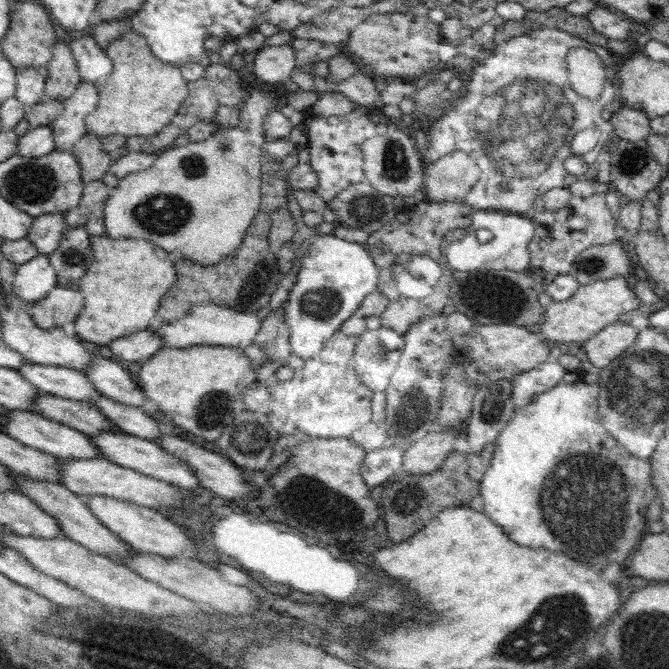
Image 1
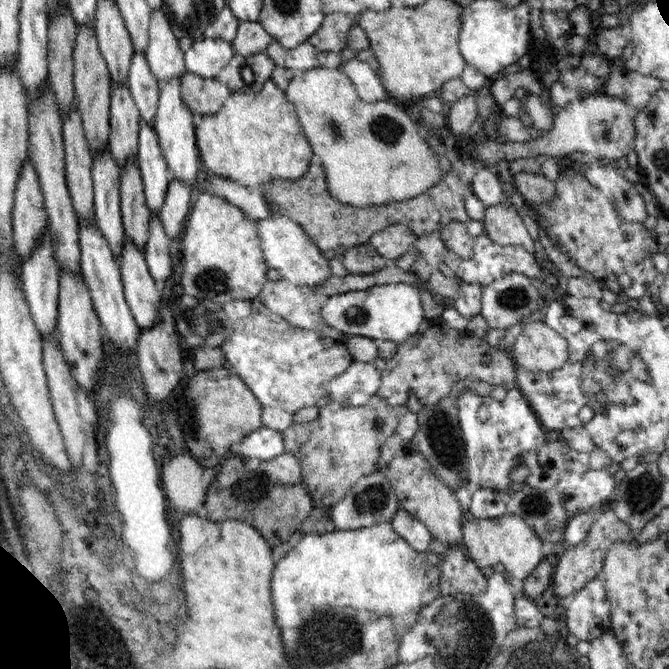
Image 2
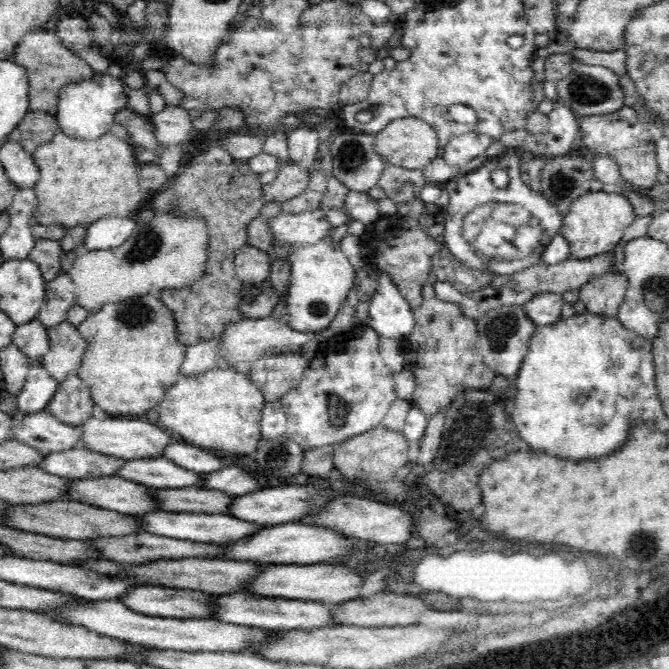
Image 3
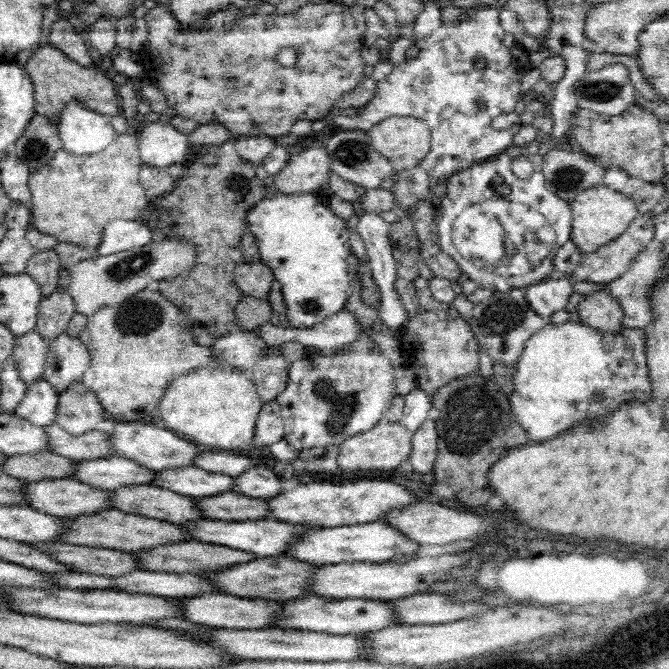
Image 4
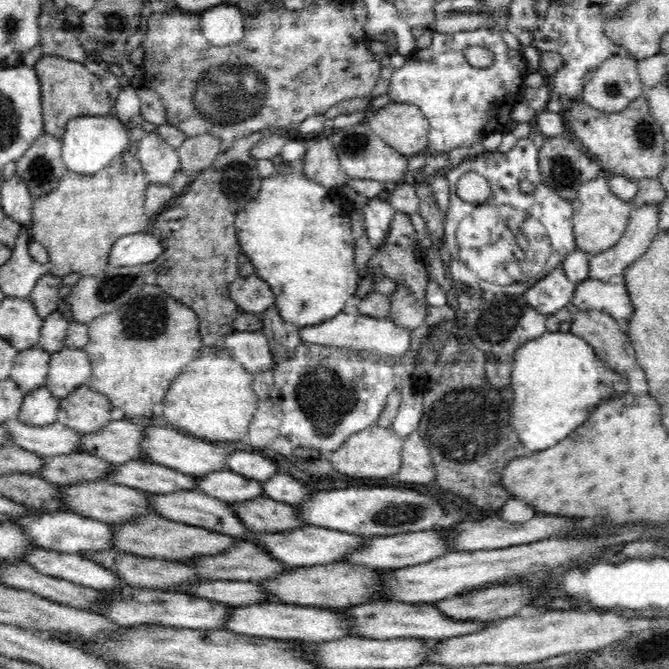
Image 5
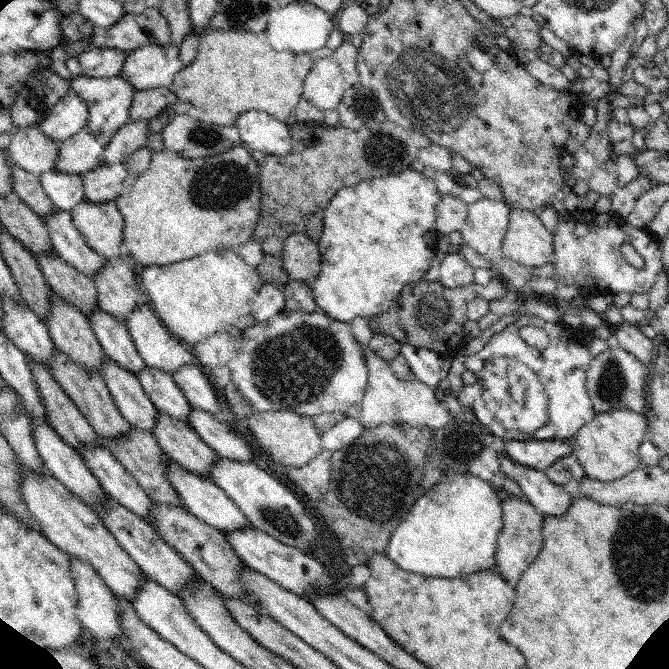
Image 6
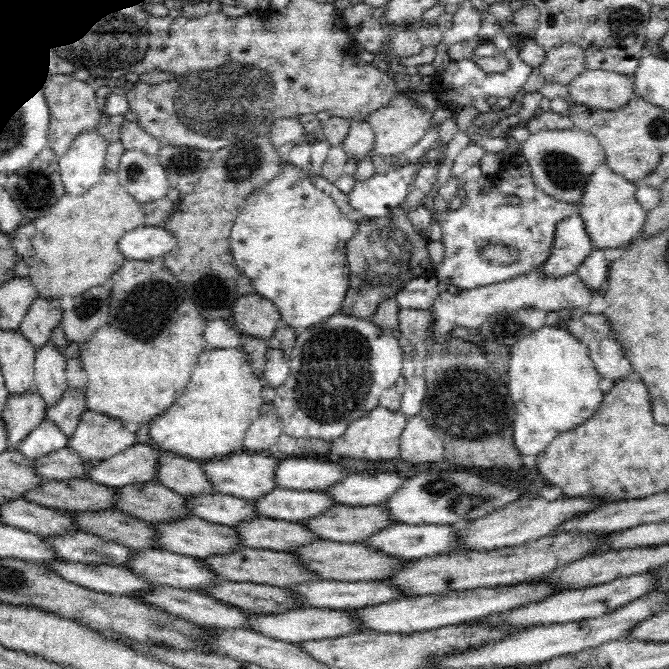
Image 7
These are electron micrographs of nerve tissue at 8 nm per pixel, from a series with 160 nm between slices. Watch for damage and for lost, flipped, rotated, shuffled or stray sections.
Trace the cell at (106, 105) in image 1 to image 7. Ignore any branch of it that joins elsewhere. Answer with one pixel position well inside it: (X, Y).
(76, 246)

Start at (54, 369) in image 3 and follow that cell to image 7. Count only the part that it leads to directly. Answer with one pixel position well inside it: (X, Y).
(66, 414)

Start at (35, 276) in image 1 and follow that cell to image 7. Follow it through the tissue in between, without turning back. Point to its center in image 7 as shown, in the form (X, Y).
(48, 438)

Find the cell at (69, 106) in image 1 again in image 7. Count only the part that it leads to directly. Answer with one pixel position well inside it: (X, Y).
(8, 306)

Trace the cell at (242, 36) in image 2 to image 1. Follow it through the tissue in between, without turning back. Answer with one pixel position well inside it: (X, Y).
(47, 231)

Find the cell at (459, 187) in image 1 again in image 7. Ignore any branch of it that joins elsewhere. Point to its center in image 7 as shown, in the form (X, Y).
(398, 127)

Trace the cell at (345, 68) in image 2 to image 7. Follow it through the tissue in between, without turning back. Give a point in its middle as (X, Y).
(146, 243)

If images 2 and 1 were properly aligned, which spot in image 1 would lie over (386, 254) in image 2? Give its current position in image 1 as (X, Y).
(286, 248)

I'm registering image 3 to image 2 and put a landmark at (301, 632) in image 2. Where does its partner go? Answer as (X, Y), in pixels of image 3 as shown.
(600, 449)

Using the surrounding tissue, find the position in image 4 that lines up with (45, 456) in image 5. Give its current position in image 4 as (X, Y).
(46, 466)

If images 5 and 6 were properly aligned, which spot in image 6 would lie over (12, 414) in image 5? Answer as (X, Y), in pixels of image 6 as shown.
(47, 164)

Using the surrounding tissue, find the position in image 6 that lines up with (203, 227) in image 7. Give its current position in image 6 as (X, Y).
(321, 165)

